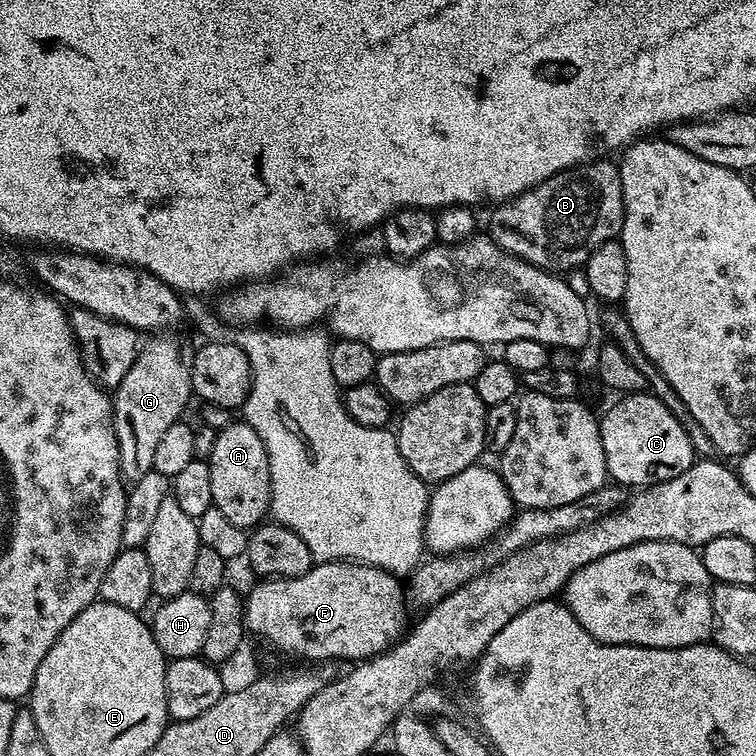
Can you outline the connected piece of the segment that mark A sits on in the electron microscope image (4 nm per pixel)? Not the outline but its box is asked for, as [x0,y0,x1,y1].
[207,422,270,530]

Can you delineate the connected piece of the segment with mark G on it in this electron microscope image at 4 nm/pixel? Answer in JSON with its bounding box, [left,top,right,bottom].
[112,334,193,482]

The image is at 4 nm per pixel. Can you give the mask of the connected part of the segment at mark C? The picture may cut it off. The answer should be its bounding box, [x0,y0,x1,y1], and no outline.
[599,394,698,486]

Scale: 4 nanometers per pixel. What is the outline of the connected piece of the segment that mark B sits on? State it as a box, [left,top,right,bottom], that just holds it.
[487,158,624,274]

